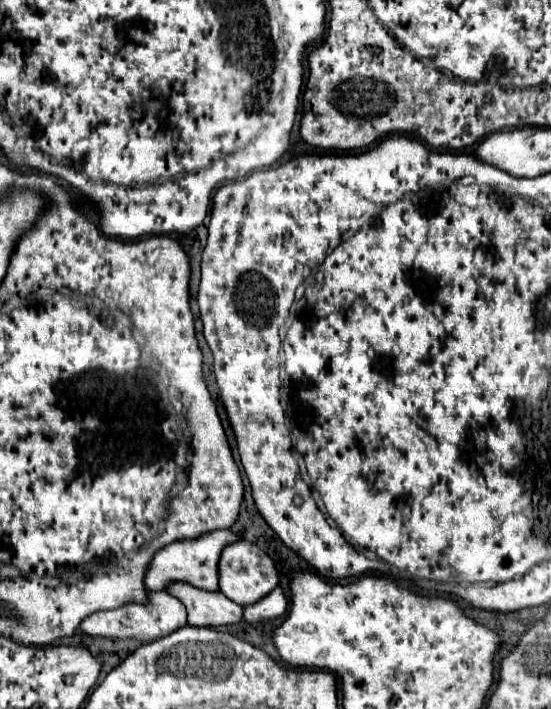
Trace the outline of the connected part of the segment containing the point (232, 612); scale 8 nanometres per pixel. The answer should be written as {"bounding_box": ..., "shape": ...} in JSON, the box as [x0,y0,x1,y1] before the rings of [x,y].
{"bounding_box":[166,583,242,627],"shape":[[[170,583],[166,591],[186,607],[188,625],[216,627],[242,621],[242,607],[220,591],[204,591],[188,583]]]}

